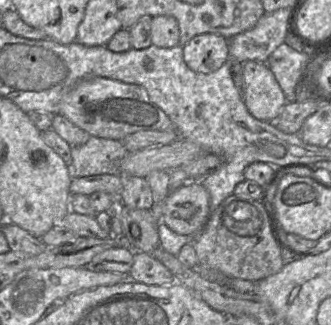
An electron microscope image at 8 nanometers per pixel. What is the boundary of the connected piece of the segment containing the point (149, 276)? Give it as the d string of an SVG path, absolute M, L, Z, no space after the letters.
M142 251L134 252L129 275L131 280L146 285L168 286L176 283L172 273L161 262Z

